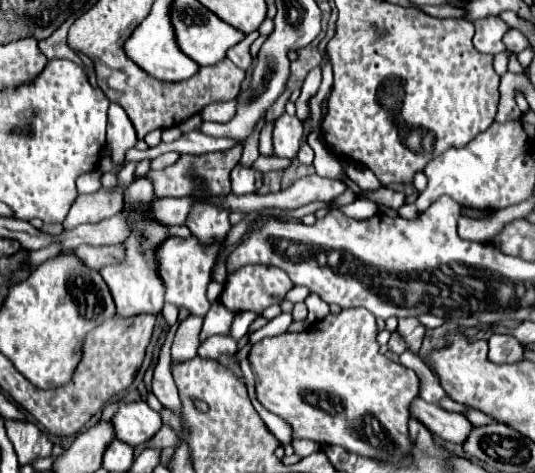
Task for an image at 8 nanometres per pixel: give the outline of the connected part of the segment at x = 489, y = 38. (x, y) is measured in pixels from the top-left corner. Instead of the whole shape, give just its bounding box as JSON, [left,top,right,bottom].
[474,16,510,54]

